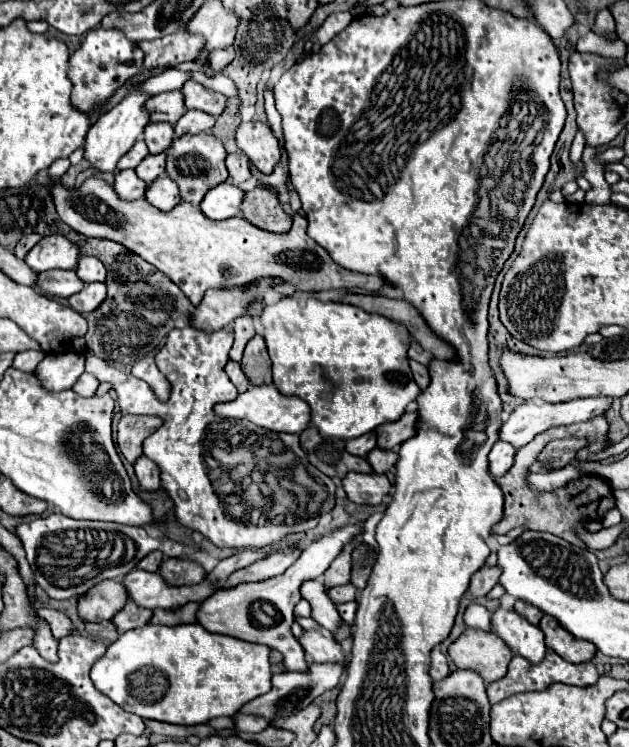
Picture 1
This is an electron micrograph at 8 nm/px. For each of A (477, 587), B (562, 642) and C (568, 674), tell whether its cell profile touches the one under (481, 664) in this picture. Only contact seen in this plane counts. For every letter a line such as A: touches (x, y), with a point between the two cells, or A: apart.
A: apart
B: apart
C: touches (504, 675)

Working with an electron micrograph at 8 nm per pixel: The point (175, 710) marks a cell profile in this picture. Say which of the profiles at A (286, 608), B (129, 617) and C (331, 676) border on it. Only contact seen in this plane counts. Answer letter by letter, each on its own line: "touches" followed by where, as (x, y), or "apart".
A: touches (233, 636)
B: touches (134, 628)
C: touches (260, 695)

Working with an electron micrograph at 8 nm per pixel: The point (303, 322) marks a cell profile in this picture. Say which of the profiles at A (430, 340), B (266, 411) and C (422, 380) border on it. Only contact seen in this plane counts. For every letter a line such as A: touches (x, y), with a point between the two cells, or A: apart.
A: touches (379, 314)
B: touches (296, 396)
C: touches (412, 375)

